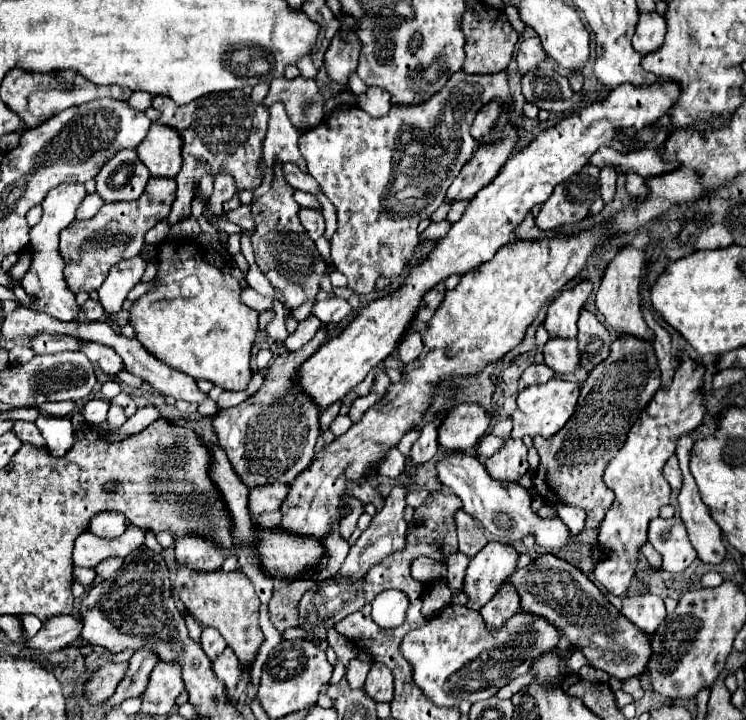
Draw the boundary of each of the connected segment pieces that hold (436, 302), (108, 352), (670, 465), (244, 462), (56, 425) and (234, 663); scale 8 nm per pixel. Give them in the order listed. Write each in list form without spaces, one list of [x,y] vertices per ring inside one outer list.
[[[439,283],[437,287],[433,287],[433,289],[425,295],[423,303],[425,303],[425,307],[429,307],[429,309],[437,309],[437,307],[441,305],[443,297],[445,297],[445,285]]]
[[[79,339],[79,341],[81,341],[81,351],[91,359],[93,365],[101,367],[107,375],[115,377],[123,369],[121,357],[111,347],[95,343],[95,341],[85,341],[85,339]]]
[[[673,455],[667,463],[665,463],[665,467],[663,467],[663,475],[665,475],[665,479],[669,481],[669,485],[671,485],[671,489],[673,491],[679,491],[681,489],[681,471],[679,471],[679,465],[677,465],[677,457]]]
[[[321,325],[317,335],[299,351],[289,351],[275,357],[273,365],[265,369],[265,381],[255,395],[237,407],[215,413],[211,425],[217,435],[217,445],[227,453],[237,477],[247,487],[269,483],[291,485],[293,479],[313,461],[315,443],[321,431],[321,411],[313,399],[295,383],[295,379],[301,365],[323,345],[325,339],[327,327]]]
[[[39,415],[35,425],[39,427],[41,435],[47,441],[47,451],[53,457],[63,457],[75,445],[75,433],[69,431],[67,417],[53,417],[53,415]]]
[[[227,647],[215,661],[213,661],[213,671],[219,679],[225,681],[225,687],[233,689],[239,683],[239,675],[241,675],[241,665],[237,655],[233,653],[231,647]]]

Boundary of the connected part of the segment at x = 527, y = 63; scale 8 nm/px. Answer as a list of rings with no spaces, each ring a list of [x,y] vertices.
[[[523,41],[519,45],[519,53],[517,53],[517,63],[521,71],[529,71],[533,67],[537,67],[539,63],[545,61],[545,51],[541,47],[541,41]]]

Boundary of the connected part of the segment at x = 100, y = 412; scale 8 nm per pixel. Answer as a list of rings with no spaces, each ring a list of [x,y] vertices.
[[[91,399],[85,407],[83,407],[83,415],[85,421],[91,425],[99,425],[107,419],[107,411],[109,411],[109,401],[105,399]]]

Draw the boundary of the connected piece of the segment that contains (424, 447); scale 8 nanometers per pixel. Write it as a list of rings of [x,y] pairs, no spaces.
[[[437,415],[429,425],[425,425],[421,429],[421,437],[413,443],[411,447],[411,453],[409,453],[409,459],[415,463],[415,465],[421,465],[421,463],[427,463],[435,457],[437,453],[437,423],[441,423],[441,417],[443,415]]]

